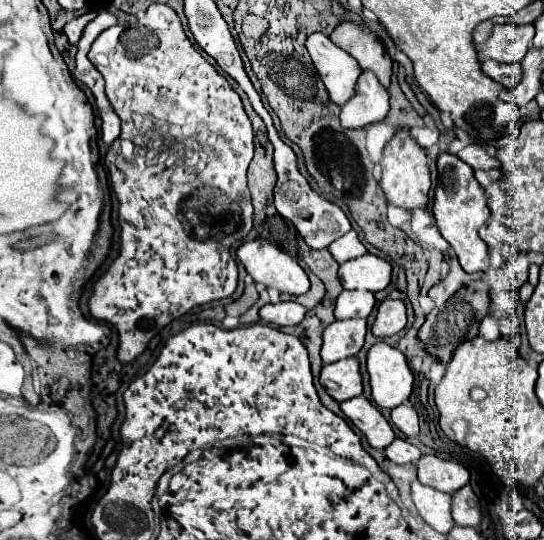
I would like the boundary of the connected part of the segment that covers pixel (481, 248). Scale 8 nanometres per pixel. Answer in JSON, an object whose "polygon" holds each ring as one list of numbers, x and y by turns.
{"polygon":[[441,153,437,157,437,171,439,171,439,185,435,189,435,201,433,201,433,217,437,221,437,227,445,241,455,251,463,271,483,271,489,265,489,253,487,245,479,239,477,229,489,219,489,209,485,205,485,193,481,185,473,177,473,169,463,163,459,157,451,153]]}

